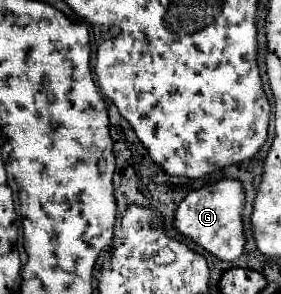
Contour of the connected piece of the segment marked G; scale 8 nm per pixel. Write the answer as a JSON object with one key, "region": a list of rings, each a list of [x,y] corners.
{"region":[[[223,178],[215,184],[209,184],[201,190],[189,192],[175,212],[175,228],[191,236],[207,252],[215,254],[221,260],[233,262],[245,252],[245,230],[243,230],[243,206],[245,206],[245,188],[235,178]]]}

